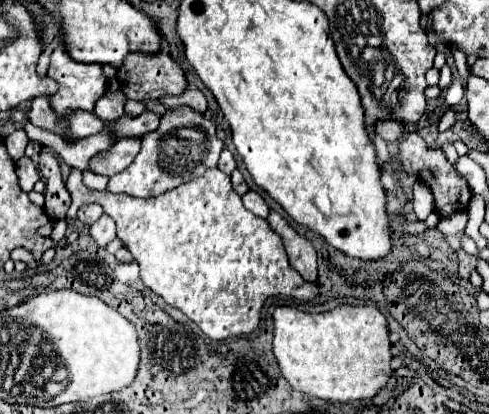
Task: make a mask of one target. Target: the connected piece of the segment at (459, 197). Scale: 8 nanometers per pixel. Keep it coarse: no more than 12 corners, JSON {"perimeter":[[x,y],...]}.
{"perimeter":[[418,133],[400,141],[406,173],[430,185],[436,213],[464,211],[466,179]]}

